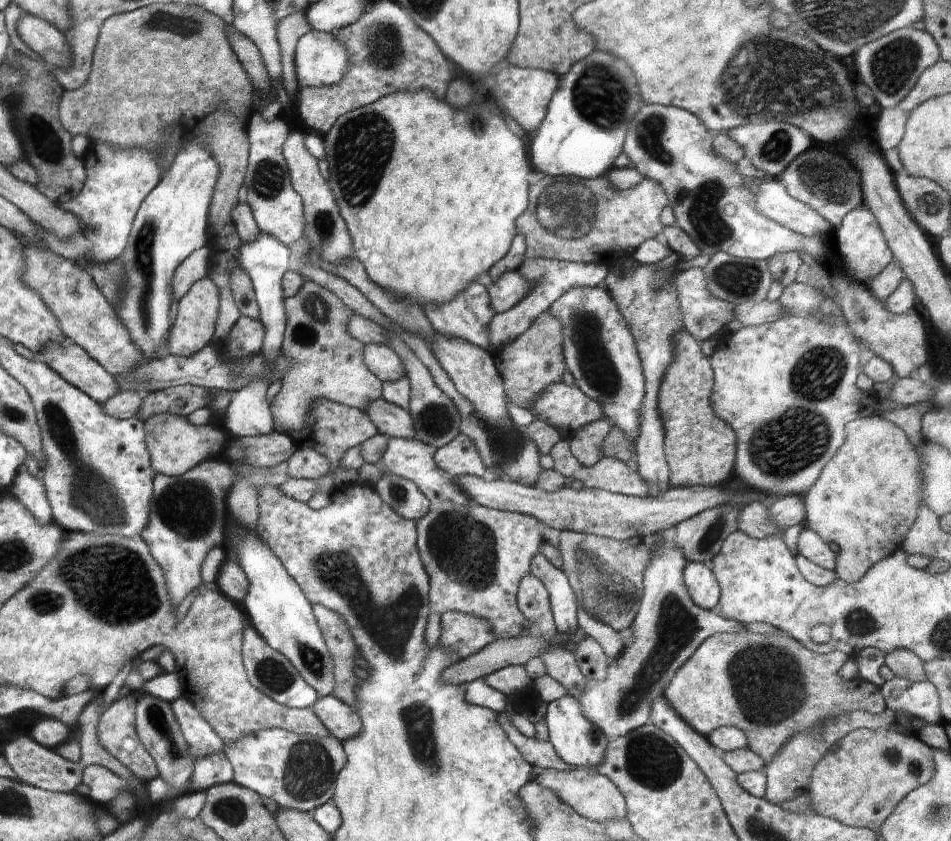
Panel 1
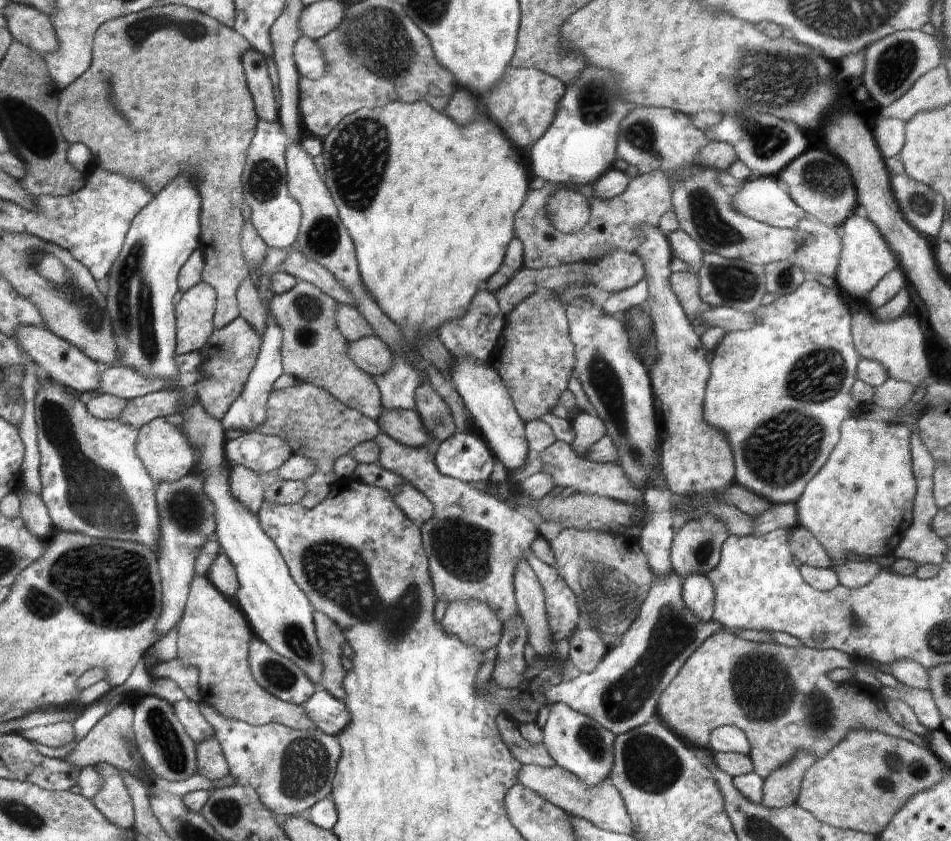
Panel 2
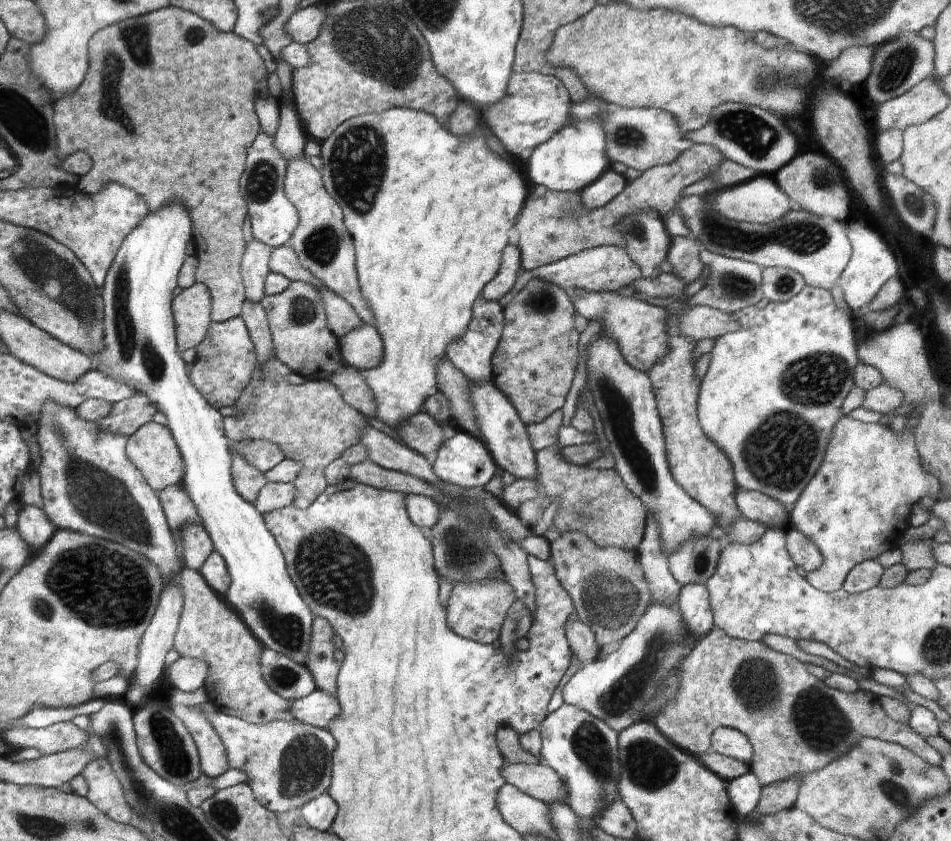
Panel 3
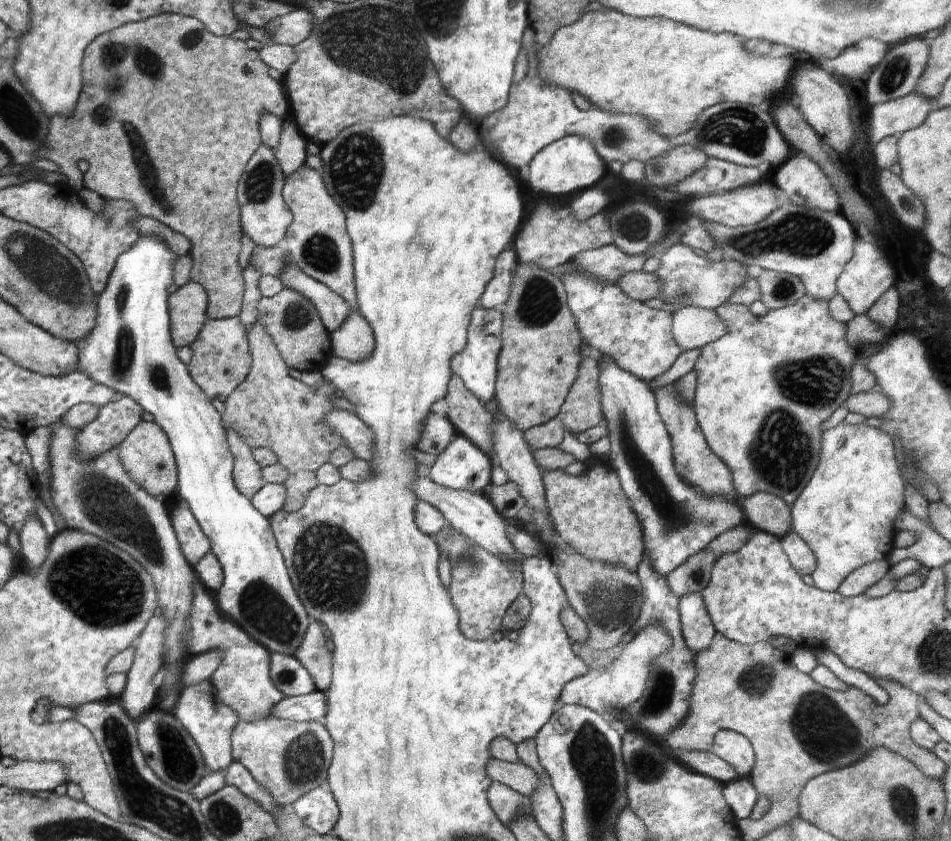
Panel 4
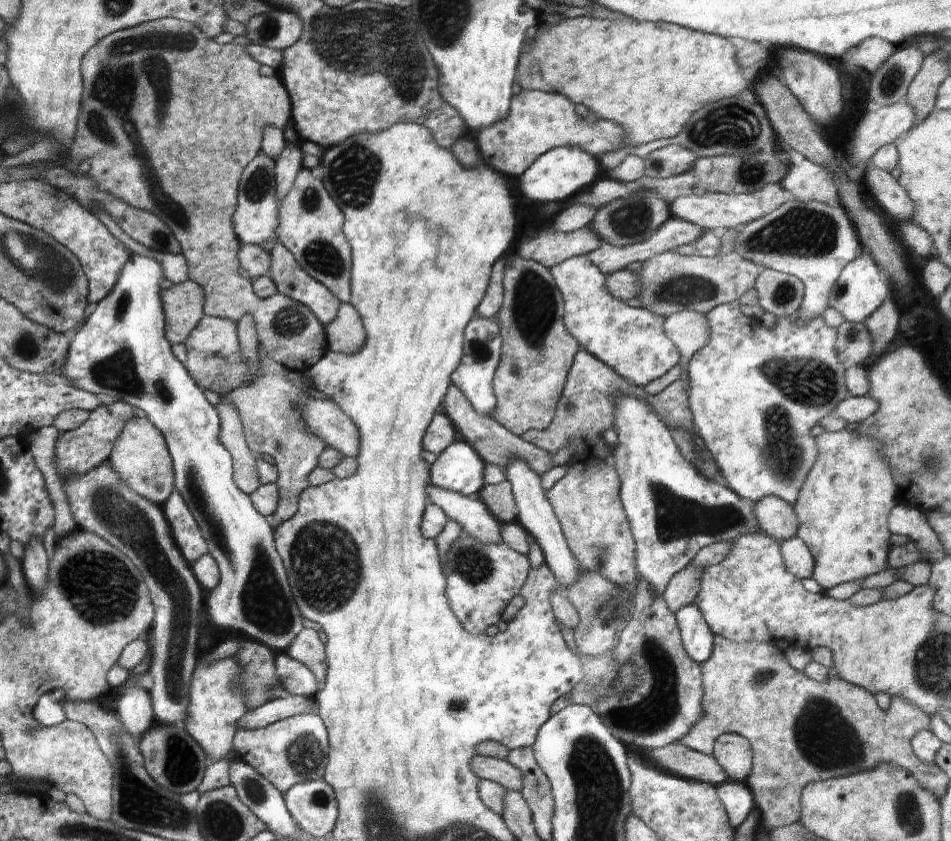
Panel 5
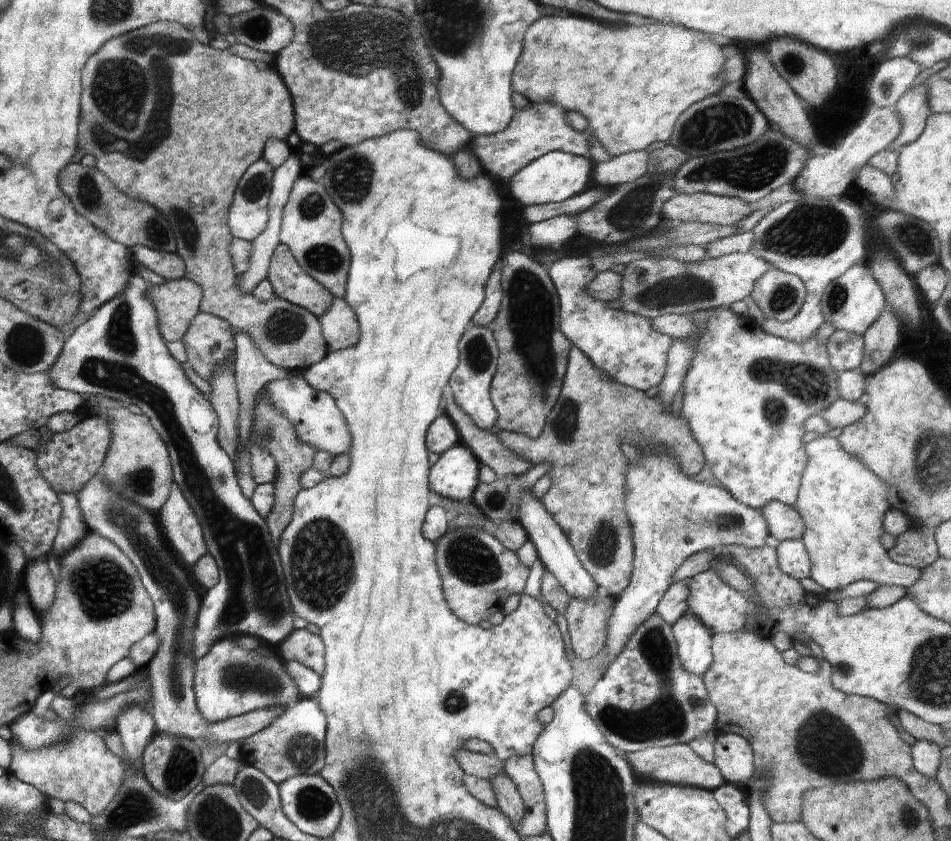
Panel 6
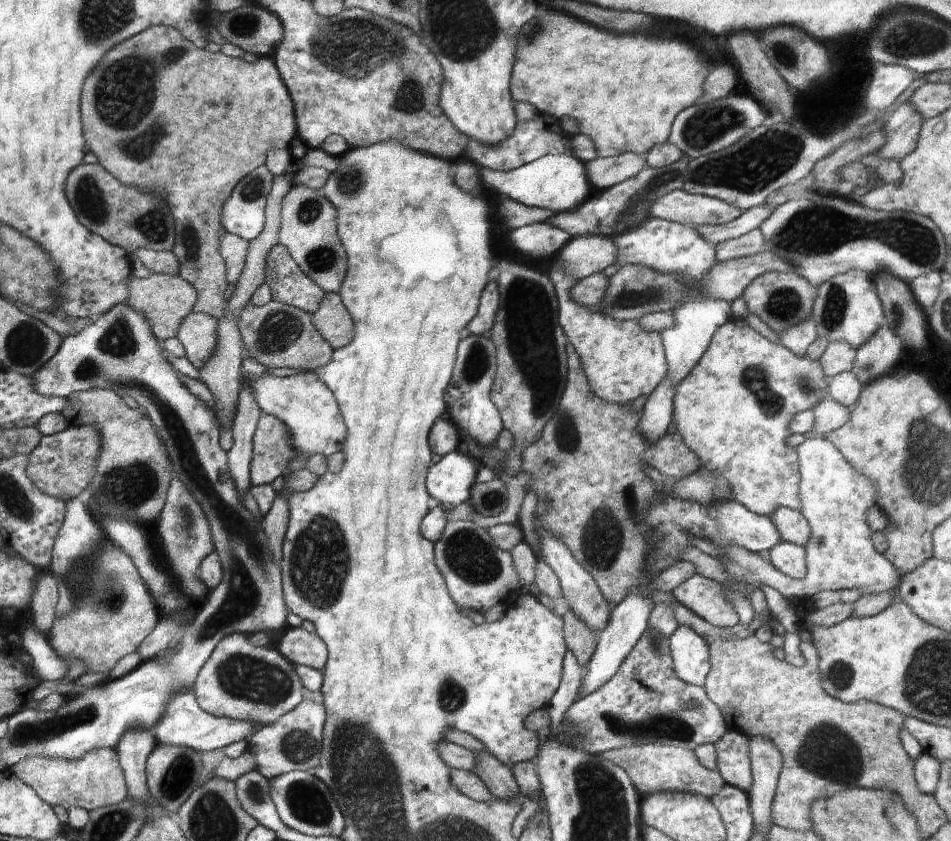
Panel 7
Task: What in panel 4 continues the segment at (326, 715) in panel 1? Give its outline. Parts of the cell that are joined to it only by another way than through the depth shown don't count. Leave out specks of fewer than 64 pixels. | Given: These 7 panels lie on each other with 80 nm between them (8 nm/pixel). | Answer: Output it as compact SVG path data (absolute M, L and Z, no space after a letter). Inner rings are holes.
M322 691L285 697L273 708L270 717L288 719L291 721L318 721L324 724L325 714L328 712L329 704Z

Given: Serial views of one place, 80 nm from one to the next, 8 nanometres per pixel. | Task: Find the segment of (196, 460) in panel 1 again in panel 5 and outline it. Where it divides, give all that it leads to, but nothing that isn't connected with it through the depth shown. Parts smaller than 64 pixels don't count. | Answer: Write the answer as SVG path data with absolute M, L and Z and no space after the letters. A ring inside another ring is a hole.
M133 418L125 424L108 461L134 492L153 503L165 504L166 499L176 490L175 468L168 442L148 418Z

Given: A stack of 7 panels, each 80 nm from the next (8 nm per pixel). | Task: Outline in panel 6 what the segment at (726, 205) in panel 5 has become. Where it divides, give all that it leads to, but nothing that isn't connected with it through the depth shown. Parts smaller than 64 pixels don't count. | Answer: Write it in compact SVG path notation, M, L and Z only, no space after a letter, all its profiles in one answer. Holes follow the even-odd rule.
M708 193L678 194L663 204L666 221L699 222L712 225L736 225L756 207L738 197L723 197Z

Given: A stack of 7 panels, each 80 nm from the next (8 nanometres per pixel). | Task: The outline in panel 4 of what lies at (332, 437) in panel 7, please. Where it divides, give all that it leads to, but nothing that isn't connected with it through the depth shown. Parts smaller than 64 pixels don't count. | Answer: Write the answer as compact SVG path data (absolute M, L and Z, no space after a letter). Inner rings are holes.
M344 409L334 410L327 414L325 421L344 439L356 459L369 461L372 458L375 436L358 415Z

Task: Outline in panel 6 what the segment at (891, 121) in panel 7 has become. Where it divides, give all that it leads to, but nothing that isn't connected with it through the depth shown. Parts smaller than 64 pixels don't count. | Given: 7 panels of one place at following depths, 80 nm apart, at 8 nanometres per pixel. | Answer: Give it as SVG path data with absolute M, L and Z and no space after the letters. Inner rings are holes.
M919 84L906 91L894 106L894 110L902 119L902 128L898 138L888 149L899 151L905 144L913 143L924 130L931 111L928 99L927 86Z

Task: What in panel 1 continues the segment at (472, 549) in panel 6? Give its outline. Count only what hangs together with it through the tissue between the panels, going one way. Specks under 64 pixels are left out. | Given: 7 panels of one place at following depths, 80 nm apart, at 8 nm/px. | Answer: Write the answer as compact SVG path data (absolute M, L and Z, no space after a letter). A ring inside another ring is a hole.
M446 612L440 616L440 626L442 634L439 644L444 646L446 652L454 652L456 658L464 659L478 654L496 640L490 622L474 614Z

